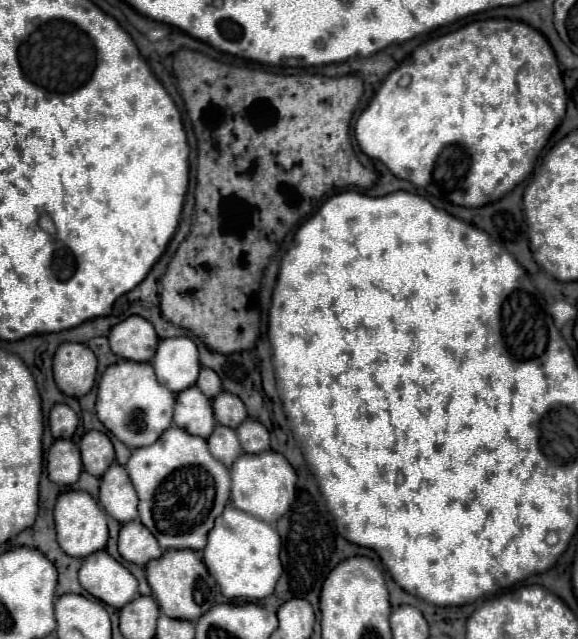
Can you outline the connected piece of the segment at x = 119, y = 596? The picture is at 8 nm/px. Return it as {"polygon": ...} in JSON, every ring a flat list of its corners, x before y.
{"polygon":[[106,550,86,556,78,572,80,584,104,604,122,608,138,594,138,580]]}

